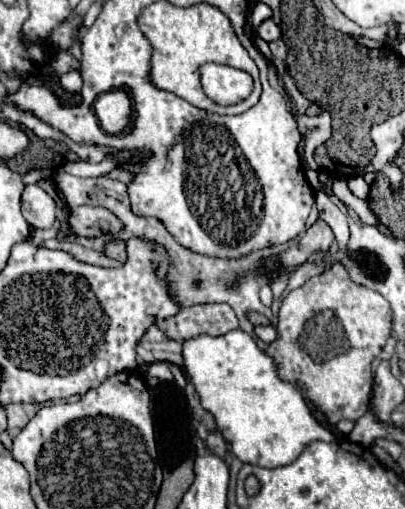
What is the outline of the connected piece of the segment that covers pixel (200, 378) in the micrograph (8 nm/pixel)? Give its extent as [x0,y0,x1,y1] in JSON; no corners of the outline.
[183,330,337,468]

